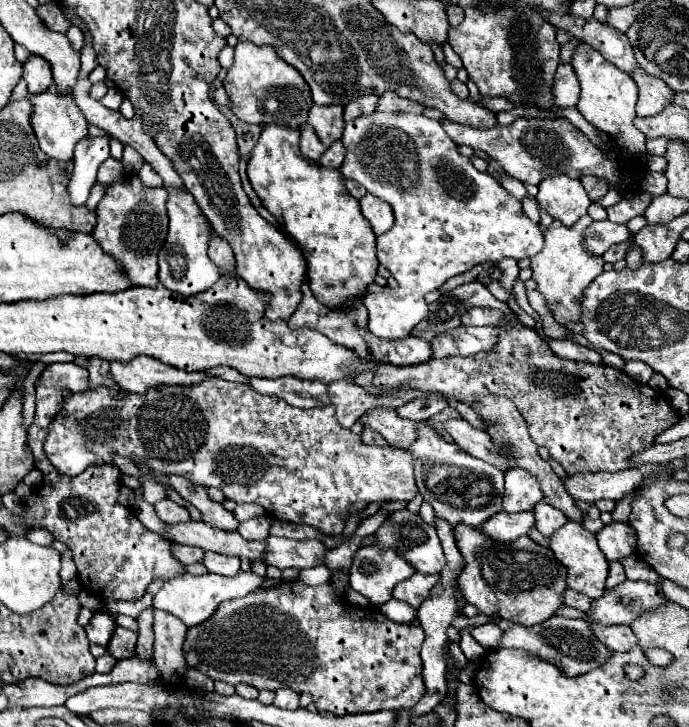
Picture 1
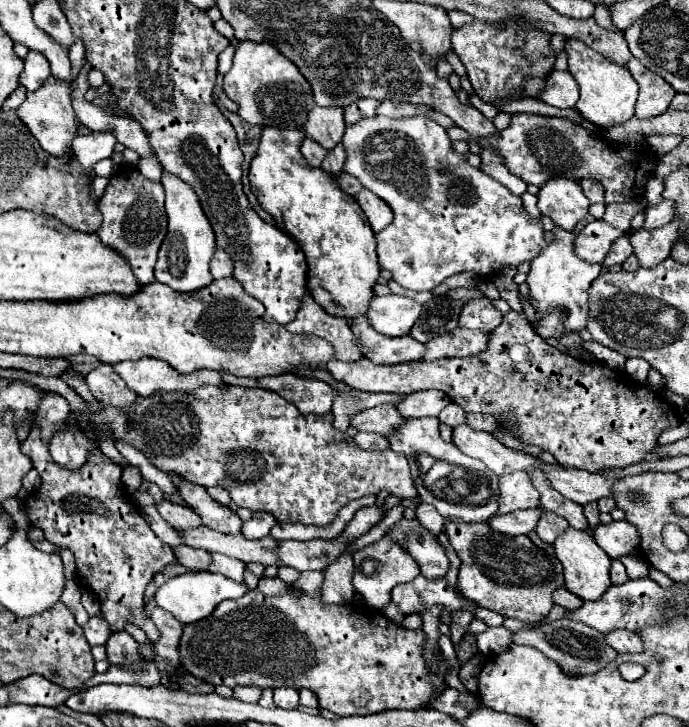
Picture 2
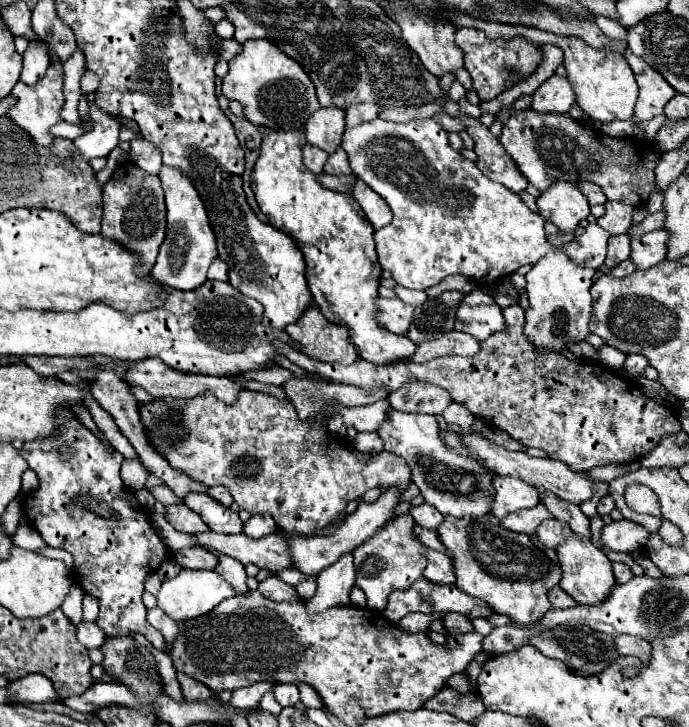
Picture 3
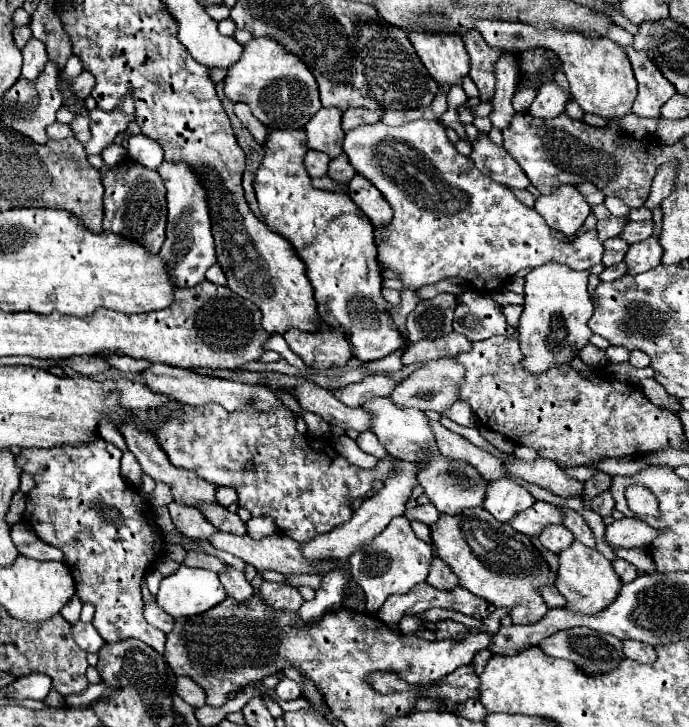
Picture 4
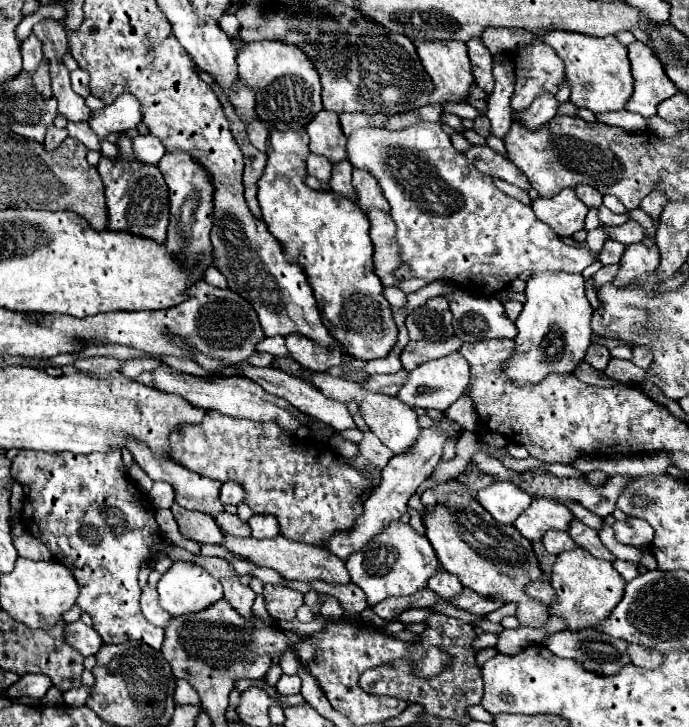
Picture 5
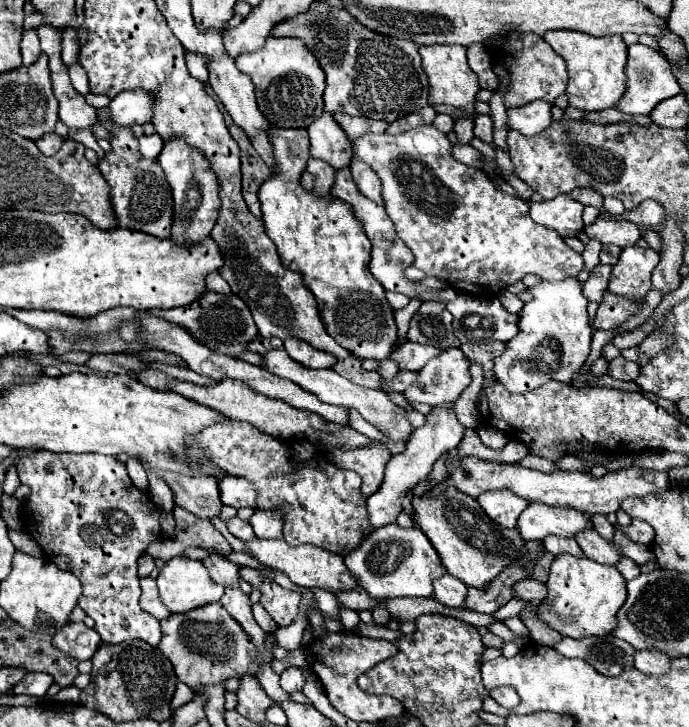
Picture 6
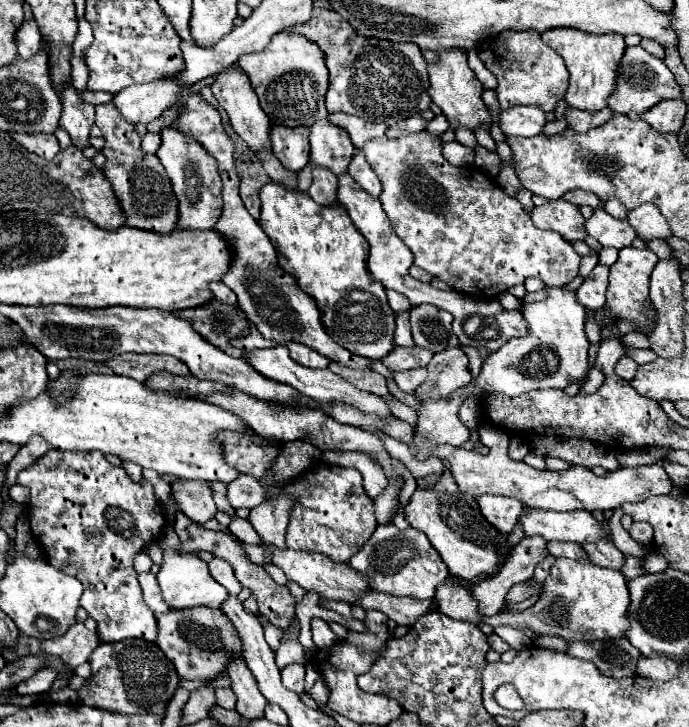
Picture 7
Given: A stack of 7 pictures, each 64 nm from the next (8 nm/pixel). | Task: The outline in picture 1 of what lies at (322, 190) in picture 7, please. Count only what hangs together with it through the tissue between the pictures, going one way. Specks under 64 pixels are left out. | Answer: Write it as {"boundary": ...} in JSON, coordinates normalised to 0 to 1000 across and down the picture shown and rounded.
{"boundary":[[[441,171],[435,176],[435,209],[447,217],[447,220],[462,220],[464,212],[470,209],[470,198],[464,198],[459,182],[450,176],[450,171]]]}

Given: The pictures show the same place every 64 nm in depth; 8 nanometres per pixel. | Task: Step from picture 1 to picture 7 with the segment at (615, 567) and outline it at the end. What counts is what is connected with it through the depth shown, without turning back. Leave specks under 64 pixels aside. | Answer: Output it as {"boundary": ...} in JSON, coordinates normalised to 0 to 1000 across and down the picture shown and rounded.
{"boundary":[[[909,765],[906,770],[906,779],[900,784],[906,790],[909,798],[917,798],[917,795],[926,795],[929,790],[935,790],[935,781],[932,781],[932,770],[920,768],[920,765]]]}

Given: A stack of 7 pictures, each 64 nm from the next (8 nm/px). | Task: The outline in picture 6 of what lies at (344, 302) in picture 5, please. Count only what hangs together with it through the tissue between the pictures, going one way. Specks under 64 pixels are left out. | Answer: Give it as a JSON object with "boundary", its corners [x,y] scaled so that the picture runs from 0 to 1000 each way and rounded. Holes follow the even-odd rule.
{"boundary":[[[470,154],[444,179],[392,176],[389,182],[398,204],[398,237],[377,256],[374,272],[380,281],[380,303],[386,322],[398,330],[406,358],[415,369],[438,377],[444,396],[459,407],[473,457],[522,495],[557,495],[575,473],[572,426],[557,407],[554,391],[534,374],[537,330],[528,308],[517,305],[508,281],[476,270],[459,270],[438,259],[435,242],[444,231],[450,212],[476,223],[482,231],[505,228],[511,204],[499,179],[488,171],[485,160]],[[450,184],[450,209],[447,209]]]}

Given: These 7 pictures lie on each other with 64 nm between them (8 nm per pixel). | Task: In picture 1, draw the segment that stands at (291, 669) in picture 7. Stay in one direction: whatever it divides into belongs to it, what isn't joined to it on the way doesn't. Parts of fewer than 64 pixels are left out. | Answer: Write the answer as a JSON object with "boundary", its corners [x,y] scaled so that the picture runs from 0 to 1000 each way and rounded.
{"boundary":[[[401,949],[401,960],[398,960],[398,971],[401,974],[418,974],[418,977],[430,977],[433,974],[433,955],[427,949]]]}

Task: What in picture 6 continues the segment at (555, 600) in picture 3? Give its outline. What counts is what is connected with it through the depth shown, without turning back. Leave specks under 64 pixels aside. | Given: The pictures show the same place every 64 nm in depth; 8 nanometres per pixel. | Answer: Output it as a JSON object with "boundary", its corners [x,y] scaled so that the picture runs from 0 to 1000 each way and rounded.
{"boundary":[[[763,795],[763,798],[755,798],[752,803],[746,803],[746,817],[749,823],[758,823],[758,825],[766,825],[766,828],[775,828],[775,831],[784,831],[787,825],[792,825],[792,803],[775,798],[775,795]]]}

